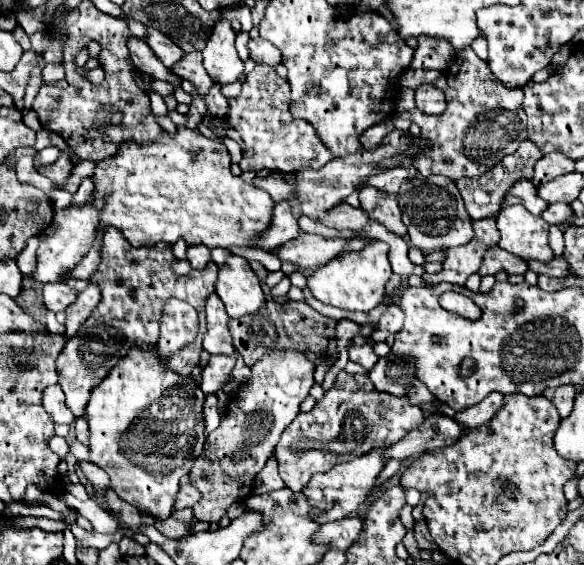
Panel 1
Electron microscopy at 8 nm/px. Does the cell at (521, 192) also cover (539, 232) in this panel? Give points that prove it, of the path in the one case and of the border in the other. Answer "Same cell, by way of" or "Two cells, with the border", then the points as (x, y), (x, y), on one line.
Two cells, with the border (502, 208), (520, 204), (520, 206), (525, 207), (525, 209), (527, 209), (527, 211), (530, 211), (533, 215), (541, 216)

